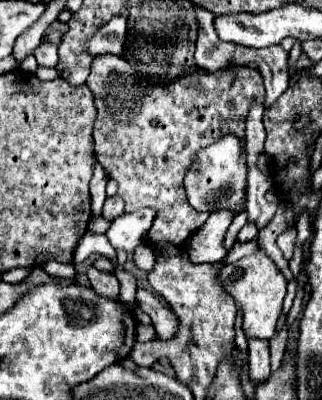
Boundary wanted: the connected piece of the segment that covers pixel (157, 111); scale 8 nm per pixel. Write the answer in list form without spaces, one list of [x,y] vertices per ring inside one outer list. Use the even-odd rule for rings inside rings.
[[[99,55],[91,65],[89,87],[95,95],[97,121],[93,127],[95,139],[95,157],[105,167],[105,173],[119,183],[119,197],[125,201],[125,211],[137,211],[143,207],[157,209],[157,217],[151,227],[149,241],[151,245],[173,243],[177,247],[185,245],[189,237],[207,221],[209,213],[195,211],[185,195],[183,175],[193,161],[197,149],[215,143],[225,133],[235,133],[239,137],[245,135],[245,115],[253,99],[265,103],[265,87],[263,77],[255,69],[237,67],[237,71],[229,73],[229,69],[219,69],[211,75],[205,75],[197,69],[193,75],[185,75],[167,87],[143,85],[135,75],[131,75],[131,65],[119,55]],[[237,75],[235,83],[229,83]]]

